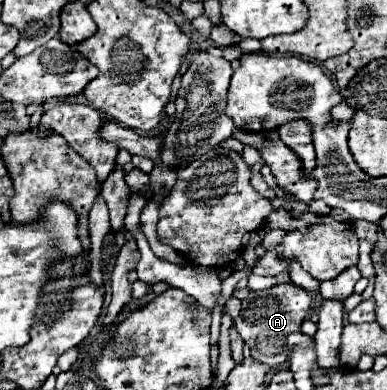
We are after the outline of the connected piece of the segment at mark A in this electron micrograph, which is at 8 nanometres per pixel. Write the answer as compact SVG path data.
M279 284L269 290L251 292L243 300L243 310L235 318L235 328L249 346L253 358L265 362L269 368L275 368L289 360L289 352L293 346L305 348L314 345L314 338L301 334L301 322L305 320L309 308L311 308L311 294L307 290L295 284Z

